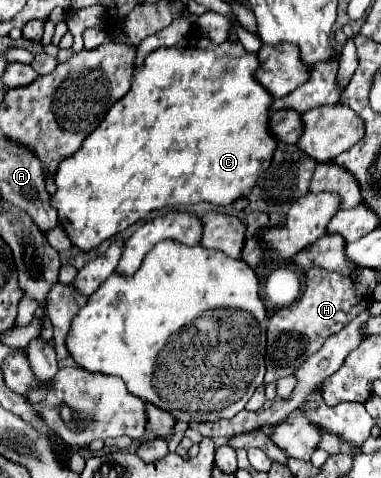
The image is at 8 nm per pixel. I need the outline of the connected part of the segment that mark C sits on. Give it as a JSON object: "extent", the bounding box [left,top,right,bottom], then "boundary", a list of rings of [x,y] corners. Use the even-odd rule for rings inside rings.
{"extent":[51,36,277,252],"boundary":[[[187,36],[185,40],[181,40],[179,44],[171,46],[171,48],[157,48],[153,50],[143,66],[135,72],[133,76],[133,86],[131,90],[113,104],[113,108],[107,112],[107,116],[103,118],[103,122],[97,126],[95,132],[91,132],[87,136],[87,142],[83,142],[83,146],[71,154],[71,158],[65,158],[57,172],[55,172],[55,186],[57,192],[51,196],[51,206],[57,210],[59,220],[67,220],[65,222],[65,232],[71,238],[71,244],[77,246],[83,252],[93,250],[95,246],[99,246],[103,240],[111,238],[113,234],[125,230],[127,226],[131,226],[133,222],[141,220],[147,212],[153,210],[161,210],[161,208],[169,208],[169,206],[179,206],[179,204],[197,204],[197,202],[211,202],[217,206],[227,206],[231,202],[235,202],[237,198],[245,198],[251,188],[255,186],[259,174],[263,170],[267,170],[267,164],[271,164],[273,152],[277,148],[277,140],[271,136],[271,132],[267,132],[267,118],[269,118],[269,104],[273,102],[271,94],[253,78],[253,72],[257,70],[257,54],[247,54],[241,46],[241,42],[223,42],[223,44],[211,44],[205,38],[199,36]]]}

